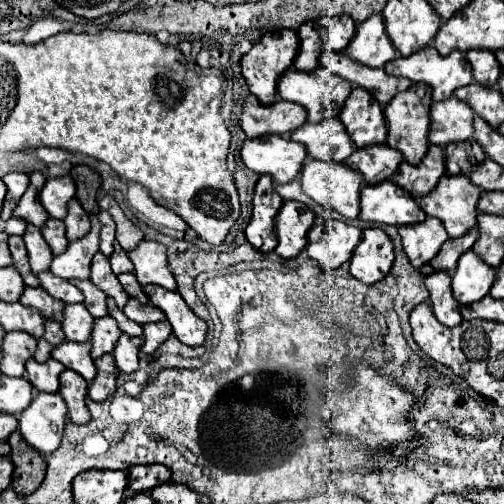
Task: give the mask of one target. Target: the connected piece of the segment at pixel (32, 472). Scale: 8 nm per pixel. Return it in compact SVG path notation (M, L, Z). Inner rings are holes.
M20 432L10 434L10 460L14 462L14 474L12 474L12 486L20 496L32 494L40 488L44 476L46 476L46 462L40 452L30 448L26 440L22 440Z

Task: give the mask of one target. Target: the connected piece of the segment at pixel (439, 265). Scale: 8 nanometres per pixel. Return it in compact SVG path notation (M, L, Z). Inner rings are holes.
M472 228L470 232L466 232L466 236L462 236L462 238L450 238L450 240L446 240L446 244L440 248L438 256L434 256L434 260L430 260L430 266L434 270L442 270L442 272L454 270L458 258L464 252L468 252L474 246L476 240L478 240L478 230L476 228Z

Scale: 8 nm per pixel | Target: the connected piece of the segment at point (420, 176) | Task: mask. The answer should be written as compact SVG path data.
M430 146L428 154L424 156L424 160L420 164L412 166L408 162L402 162L392 176L392 182L398 184L400 188L404 188L414 198L422 198L434 190L434 186L438 184L438 180L444 172L446 172L446 168L444 168L442 148Z

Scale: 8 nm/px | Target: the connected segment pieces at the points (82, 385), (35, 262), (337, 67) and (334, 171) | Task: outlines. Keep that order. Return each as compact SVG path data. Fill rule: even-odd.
M64 370L60 374L60 396L68 406L68 418L72 424L86 424L90 420L86 408L88 382L74 370Z
M28 224L22 238L24 238L26 250L28 250L28 258L30 258L30 268L32 268L32 272L38 274L38 272L48 270L54 256L52 256L52 252L50 252L50 246L46 244L46 240L44 240L42 234L40 234L40 228Z
M324 52L322 66L352 82L354 86L366 88L382 106L386 106L398 92L408 90L412 84L406 78L388 76L382 68L368 68L358 64L356 60L348 58L346 52Z
M306 160L300 182L314 202L336 210L344 218L358 218L362 174L350 172L344 164Z

